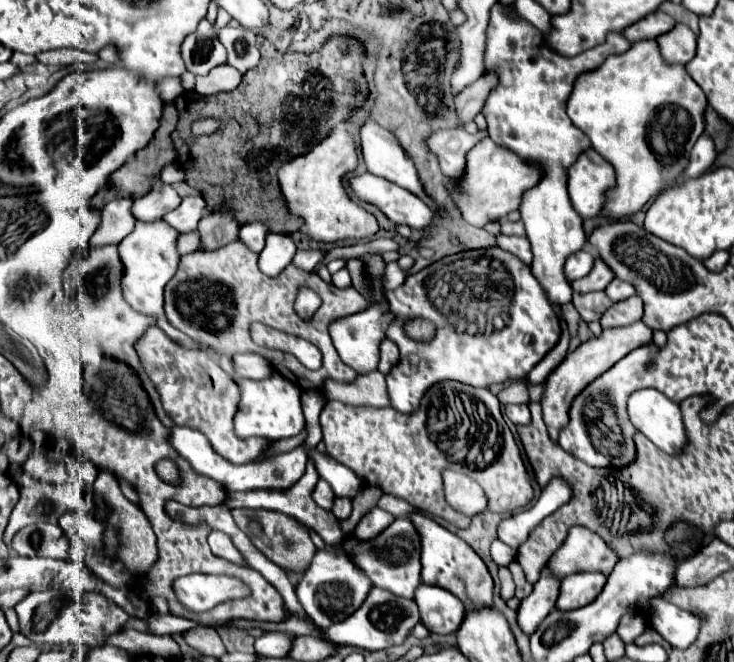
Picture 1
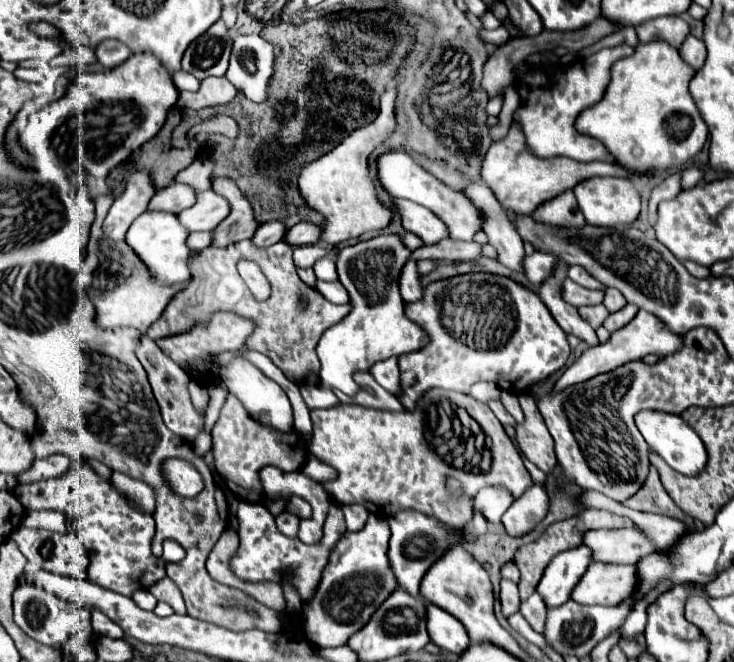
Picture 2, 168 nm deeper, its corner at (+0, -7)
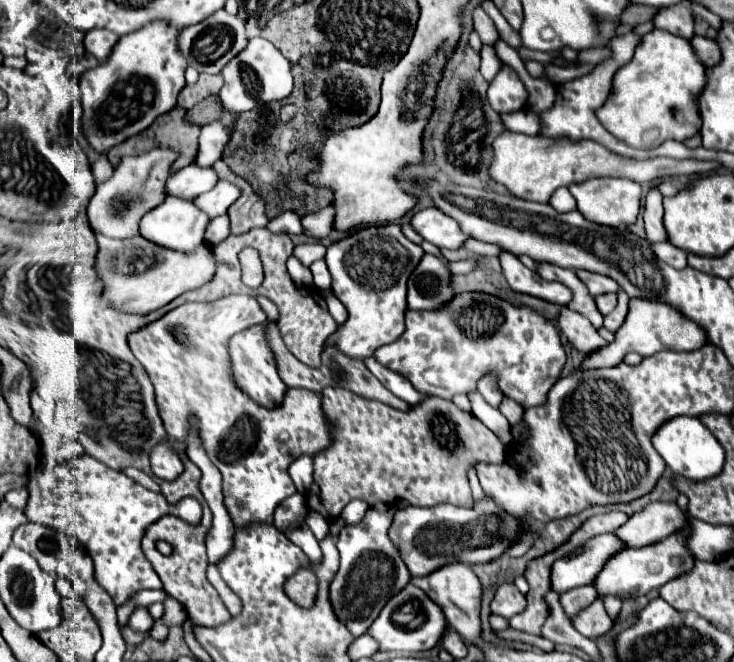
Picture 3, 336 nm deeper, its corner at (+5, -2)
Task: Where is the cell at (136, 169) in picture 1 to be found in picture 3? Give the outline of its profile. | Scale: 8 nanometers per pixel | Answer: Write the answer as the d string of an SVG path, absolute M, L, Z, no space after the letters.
M175 107L173 111L161 115L155 119L155 123L139 133L137 137L129 139L125 147L133 151L131 155L139 155L145 151L151 151L155 147L169 147L177 151L177 161L173 163L173 171L183 169L193 163L197 153L197 139L199 139L199 127L185 123L183 119L185 109Z

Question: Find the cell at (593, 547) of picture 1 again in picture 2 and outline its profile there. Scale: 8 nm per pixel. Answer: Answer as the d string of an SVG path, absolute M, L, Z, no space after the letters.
M636 528L590 530L584 534L584 544L592 548L594 562L606 560L616 564L636 564L656 550L650 538Z

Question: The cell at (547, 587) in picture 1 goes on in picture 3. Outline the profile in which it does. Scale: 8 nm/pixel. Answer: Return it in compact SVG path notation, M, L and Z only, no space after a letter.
M611 533L595 535L593 539L589 539L589 543L585 543L585 547L579 547L577 551L573 551L567 557L561 557L561 559L557 559L553 563L553 567L551 567L551 589L557 591L557 593L565 593L565 591L569 591L573 587L581 587L581 585L593 583L595 575L601 571L601 567L605 565L605 561L615 551L621 551L621 549L623 549L623 545Z

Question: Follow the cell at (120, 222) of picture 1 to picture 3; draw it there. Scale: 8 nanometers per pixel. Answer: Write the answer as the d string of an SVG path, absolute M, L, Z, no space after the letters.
M153 149L137 157L121 159L121 165L113 171L113 177L99 185L89 201L87 217L93 231L111 239L125 239L137 235L141 215L157 207L165 199L165 181L171 175L171 163L175 159L177 153L171 149Z

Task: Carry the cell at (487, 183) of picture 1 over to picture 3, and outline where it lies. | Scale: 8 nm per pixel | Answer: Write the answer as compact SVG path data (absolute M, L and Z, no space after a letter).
M505 131L501 133L495 141L493 141L493 163L489 165L489 175L491 179L495 179L497 183L505 185L507 191L519 199L527 199L527 201L537 201L537 203L547 203L549 197L553 195L555 189L559 187L569 187L573 183L581 183L587 181L591 177L625 177L637 183L647 183L653 179L661 179L661 177L673 177L673 175L691 175L691 173L707 173L711 169L717 169L717 163L711 161L697 161L697 159L671 159L671 157L653 157L653 159L627 159L627 157L619 157L613 155L609 149L605 149L599 143L593 141L577 141L571 143L569 139L547 139L541 135L523 135L523 133L511 133Z

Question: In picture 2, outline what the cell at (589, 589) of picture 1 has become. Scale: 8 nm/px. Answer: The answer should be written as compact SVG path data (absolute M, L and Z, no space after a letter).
M590 564L582 582L574 588L572 600L580 604L602 604L618 606L624 600L632 598L638 588L636 566L626 564Z

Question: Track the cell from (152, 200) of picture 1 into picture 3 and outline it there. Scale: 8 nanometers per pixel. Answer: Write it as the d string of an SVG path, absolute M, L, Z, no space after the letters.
M189 165L185 169L175 171L167 179L165 189L167 189L167 195L177 195L177 197L183 197L183 199L195 199L197 195L215 187L217 181L219 179L217 179L213 169L209 169L209 167L203 169L203 167Z

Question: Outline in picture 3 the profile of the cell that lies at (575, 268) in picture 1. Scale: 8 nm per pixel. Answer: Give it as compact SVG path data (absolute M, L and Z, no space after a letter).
M577 271L577 277L587 285L589 293L593 297L603 295L603 293L611 293L611 291L619 291L619 285L605 275L597 275L597 273L589 273L589 271Z

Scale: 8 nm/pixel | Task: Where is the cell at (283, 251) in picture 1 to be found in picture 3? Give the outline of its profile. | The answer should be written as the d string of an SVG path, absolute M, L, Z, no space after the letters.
M325 207L313 215L305 215L301 217L301 225L303 225L303 235L313 237L313 239L321 239L327 237L333 231L333 207Z

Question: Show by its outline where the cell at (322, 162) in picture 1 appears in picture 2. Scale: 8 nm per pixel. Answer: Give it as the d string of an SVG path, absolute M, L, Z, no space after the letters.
M392 82L382 94L382 106L378 118L372 124L350 132L340 146L336 146L332 152L324 154L322 158L314 160L314 164L308 164L298 178L298 186L304 200L314 210L322 212L326 218L322 240L328 244L340 244L350 238L358 238L364 232L382 230L392 220L392 210L382 204L378 192L374 190L374 182L368 170L368 156L378 144L388 140L396 128L396 94L398 94L398 82Z

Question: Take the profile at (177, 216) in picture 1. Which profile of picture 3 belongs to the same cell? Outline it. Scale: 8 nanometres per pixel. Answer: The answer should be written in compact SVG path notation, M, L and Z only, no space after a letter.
M219 181L211 191L199 195L193 203L197 203L197 207L201 207L201 211L207 211L207 215L219 217L225 215L227 209L233 205L233 201L239 197L239 189L227 181Z

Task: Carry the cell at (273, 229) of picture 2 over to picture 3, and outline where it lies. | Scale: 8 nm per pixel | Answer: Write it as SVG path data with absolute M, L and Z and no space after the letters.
M285 211L277 219L271 219L267 229L271 233L287 233L287 235L297 233L299 235L301 233L301 223L299 223L299 217L293 211Z

